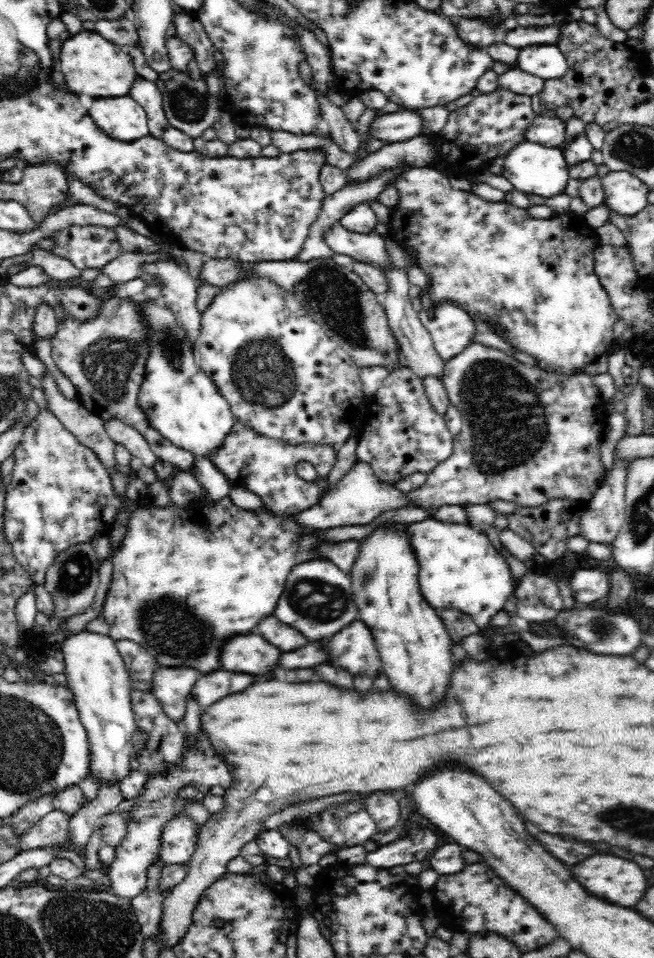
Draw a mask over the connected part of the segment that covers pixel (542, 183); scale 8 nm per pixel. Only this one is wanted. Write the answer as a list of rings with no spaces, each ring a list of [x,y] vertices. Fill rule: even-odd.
[[[522,142],[504,156],[502,176],[506,176],[516,186],[516,190],[522,194],[536,194],[542,198],[552,198],[560,192],[566,192],[566,182],[570,178],[568,170],[570,168],[568,168],[568,164],[564,160],[564,152],[560,148],[534,144],[534,142]]]

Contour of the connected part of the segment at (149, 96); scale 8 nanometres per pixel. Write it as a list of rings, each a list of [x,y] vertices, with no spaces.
[[[138,76],[138,80],[130,90],[130,98],[134,98],[146,110],[150,136],[154,136],[156,140],[162,140],[162,134],[168,128],[168,116],[164,110],[162,92],[156,88],[156,84]]]

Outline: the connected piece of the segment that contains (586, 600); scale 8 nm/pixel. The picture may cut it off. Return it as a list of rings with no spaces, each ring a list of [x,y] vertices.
[[[578,570],[572,576],[572,594],[578,606],[592,606],[602,604],[612,590],[610,578],[598,570]]]

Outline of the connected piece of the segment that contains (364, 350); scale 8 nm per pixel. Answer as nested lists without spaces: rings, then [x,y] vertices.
[[[316,258],[308,262],[260,262],[250,276],[266,276],[286,292],[294,294],[294,298],[300,300],[300,304],[310,312],[312,320],[316,320],[324,328],[324,332],[352,356],[352,360],[360,368],[376,364],[392,366],[392,370],[400,368],[396,352],[398,344],[388,326],[384,306],[378,302],[374,290],[370,290],[352,268],[338,266],[332,258]]]

